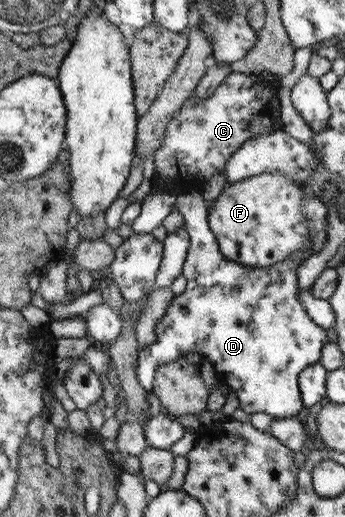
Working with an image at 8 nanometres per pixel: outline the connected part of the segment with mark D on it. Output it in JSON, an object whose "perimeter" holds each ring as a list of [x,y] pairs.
{"perimeter":[[[188,190],[176,194],[176,209],[183,215],[184,227],[189,235],[189,248],[183,263],[183,275],[187,279],[186,291],[174,297],[166,313],[155,327],[155,340],[145,345],[138,354],[137,378],[148,392],[152,391],[156,370],[160,364],[181,358],[187,353],[199,353],[209,361],[221,378],[221,383],[232,388],[239,399],[239,408],[247,414],[268,413],[273,419],[297,417],[303,408],[302,392],[299,390],[299,375],[308,366],[319,361],[323,347],[328,343],[326,330],[314,323],[299,300],[300,288],[296,269],[314,253],[322,251],[327,240],[326,213],[328,204],[316,198],[311,191],[305,193],[303,211],[315,241],[305,251],[299,251],[275,265],[252,268],[226,259],[219,248],[215,232],[208,223],[208,203],[201,190]]]}

